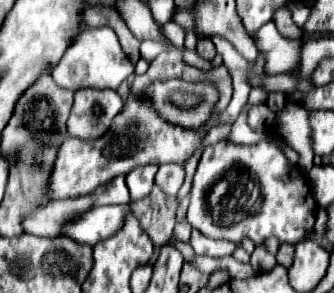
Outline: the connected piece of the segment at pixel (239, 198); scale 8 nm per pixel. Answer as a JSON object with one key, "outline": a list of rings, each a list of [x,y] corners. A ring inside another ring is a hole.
{"outline":[[[271,132],[271,140],[261,140],[259,144],[251,146],[235,146],[229,140],[219,140],[217,144],[207,146],[201,154],[193,178],[191,204],[187,210],[189,224],[209,238],[225,238],[233,242],[251,238],[255,244],[263,244],[269,236],[275,236],[279,242],[297,244],[305,234],[313,232],[317,204],[311,194],[309,178],[303,172],[299,172],[295,164],[289,162],[283,148],[279,146],[285,146],[285,142],[275,132]],[[233,164],[247,168],[247,184],[255,190],[249,190],[247,186],[239,188],[231,192],[231,196],[225,194],[219,202],[219,208],[213,208],[209,204],[209,192],[219,182],[223,172]]]}

